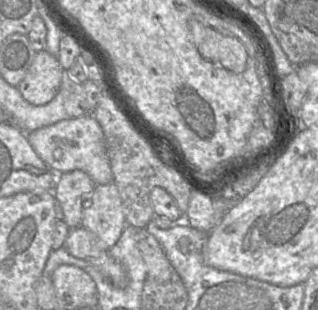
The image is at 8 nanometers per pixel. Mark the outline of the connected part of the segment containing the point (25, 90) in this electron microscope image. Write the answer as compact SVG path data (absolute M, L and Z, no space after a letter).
M41 50L36 53L17 88L30 104L45 105L59 92L62 74L63 68L57 57Z

